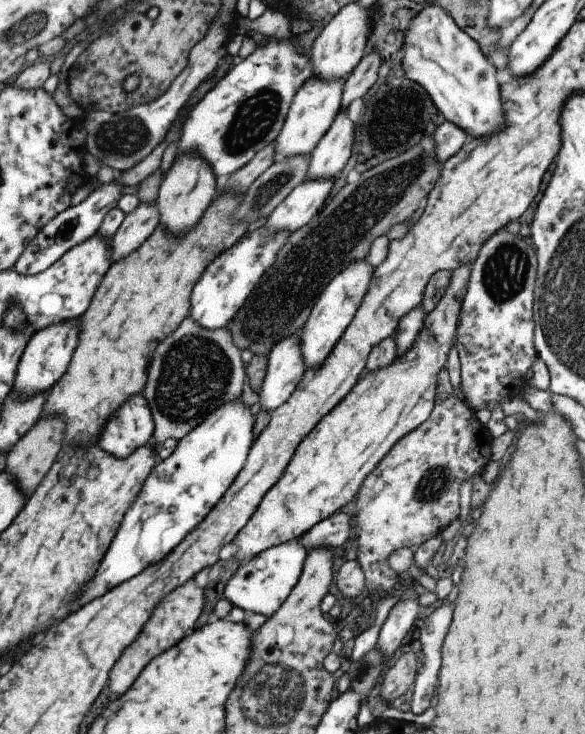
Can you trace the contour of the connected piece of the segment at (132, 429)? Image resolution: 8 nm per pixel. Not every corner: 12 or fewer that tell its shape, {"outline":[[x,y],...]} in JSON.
{"outline":[[131,396],[107,418],[98,446],[125,458],[149,443],[152,416]]}

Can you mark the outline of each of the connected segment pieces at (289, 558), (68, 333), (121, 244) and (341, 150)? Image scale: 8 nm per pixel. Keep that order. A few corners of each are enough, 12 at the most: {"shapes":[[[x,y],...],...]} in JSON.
{"shapes":[[[297,539],[241,563],[223,586],[232,607],[269,617],[308,551]],[[79,319],[27,340],[9,394],[49,390],[77,346]],[[138,204],[109,242],[109,260],[136,250],[157,227],[155,204]],[[339,110],[309,155],[304,180],[336,179],[355,124]]]}

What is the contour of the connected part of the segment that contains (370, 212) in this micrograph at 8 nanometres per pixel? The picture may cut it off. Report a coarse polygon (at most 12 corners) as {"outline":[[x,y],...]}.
{"outline":[[433,136],[337,186],[225,328],[267,357],[423,203]]}

